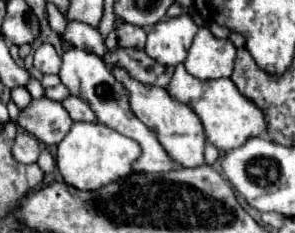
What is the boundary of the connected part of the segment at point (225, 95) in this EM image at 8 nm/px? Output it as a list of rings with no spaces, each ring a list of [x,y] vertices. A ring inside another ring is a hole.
[[[180,63],[174,69],[174,77],[170,81],[168,87],[170,95],[174,95],[178,101],[188,103],[198,117],[202,119],[204,131],[206,131],[206,139],[222,153],[232,151],[242,147],[242,143],[246,143],[246,139],[250,137],[260,137],[268,133],[268,123],[266,123],[266,115],[264,111],[252,101],[246,99],[232,83],[232,79],[214,79],[214,81],[200,81],[194,75],[190,75],[184,65]]]

